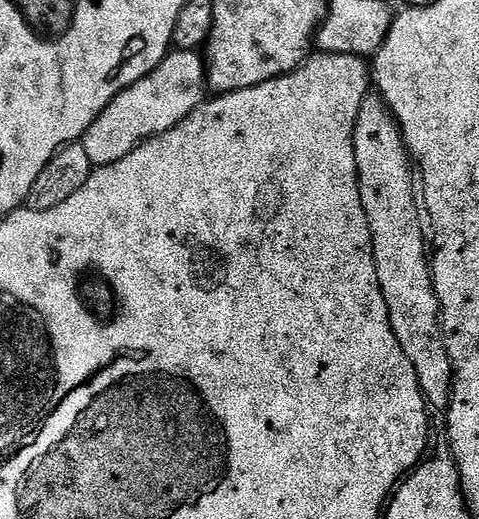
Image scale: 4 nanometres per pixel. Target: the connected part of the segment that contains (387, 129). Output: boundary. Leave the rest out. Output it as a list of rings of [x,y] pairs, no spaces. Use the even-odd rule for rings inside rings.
[[[368,96],[362,102],[354,129],[354,155],[358,169],[358,191],[370,225],[374,268],[380,292],[388,306],[390,327],[416,372],[427,403],[431,407],[449,407],[452,381],[450,361],[441,356],[436,347],[440,311],[438,298],[434,295],[432,272],[428,267],[428,254],[424,252],[424,230],[416,225],[416,196],[415,193],[413,196],[410,184],[412,164],[409,151],[398,122],[390,115],[386,103],[377,96]]]

